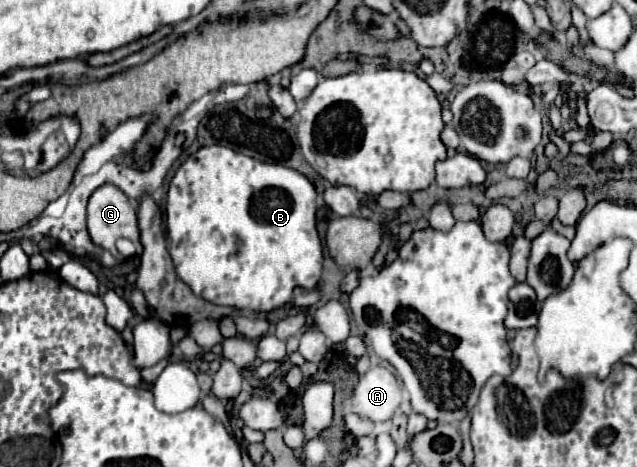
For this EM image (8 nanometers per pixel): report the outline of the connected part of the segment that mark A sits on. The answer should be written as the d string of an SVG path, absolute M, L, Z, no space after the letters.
M382 366L370 368L350 396L350 412L370 422L388 422L402 402L402 390L396 376Z

